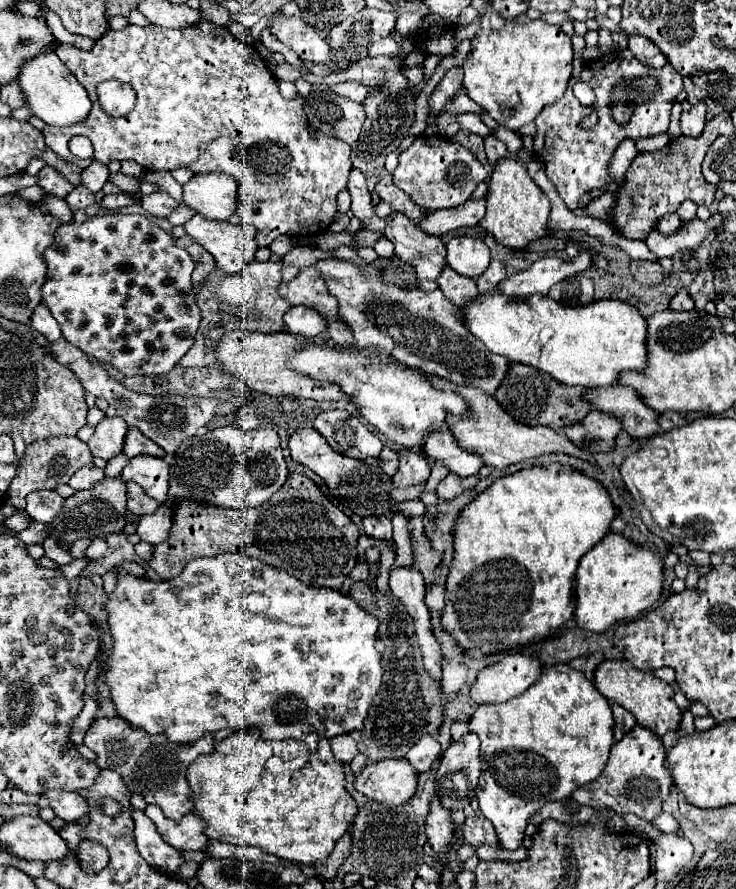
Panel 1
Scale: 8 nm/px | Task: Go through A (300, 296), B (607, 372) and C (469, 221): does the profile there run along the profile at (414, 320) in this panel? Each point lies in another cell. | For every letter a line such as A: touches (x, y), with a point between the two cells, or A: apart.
A: touches (328, 291)
B: touches (480, 340)
C: apart

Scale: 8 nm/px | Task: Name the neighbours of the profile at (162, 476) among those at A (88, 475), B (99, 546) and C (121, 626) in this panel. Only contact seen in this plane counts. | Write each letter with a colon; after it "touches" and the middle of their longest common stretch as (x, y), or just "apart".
A: apart
B: apart
C: apart

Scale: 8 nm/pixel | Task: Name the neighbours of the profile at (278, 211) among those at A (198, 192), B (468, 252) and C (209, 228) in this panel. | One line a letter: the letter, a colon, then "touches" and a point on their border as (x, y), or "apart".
A: touches (235, 182)
B: apart
C: touches (247, 224)

